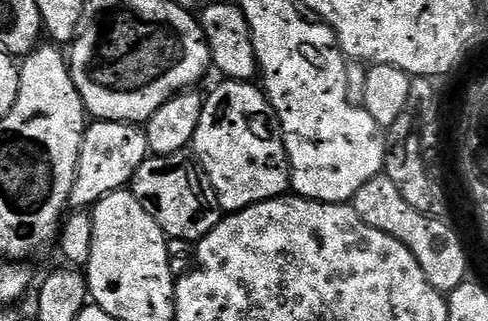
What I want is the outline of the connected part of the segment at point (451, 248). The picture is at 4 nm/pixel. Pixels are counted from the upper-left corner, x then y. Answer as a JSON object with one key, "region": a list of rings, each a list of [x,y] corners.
{"region":[[[386,172],[357,188],[353,205],[357,216],[361,216],[365,224],[381,228],[381,232],[393,236],[393,240],[401,240],[401,244],[413,252],[417,264],[421,264],[421,272],[425,272],[425,280],[429,280],[429,284],[433,284],[439,294],[450,296],[459,285],[468,281],[469,251],[460,231],[456,227],[454,230],[453,227],[446,226],[443,218],[431,218],[417,212],[417,208],[413,208],[413,204],[407,203],[405,196],[397,192],[397,184],[389,180]]]}

